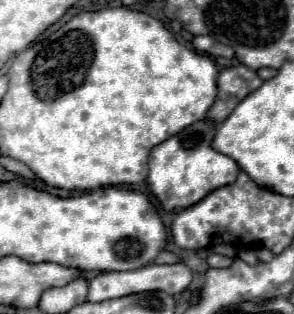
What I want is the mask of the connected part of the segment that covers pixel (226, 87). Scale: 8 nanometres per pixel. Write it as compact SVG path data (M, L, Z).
M244 65L222 69L222 73L218 75L218 97L208 111L208 119L216 123L224 121L234 111L234 107L260 85L262 79L254 69L248 69Z

